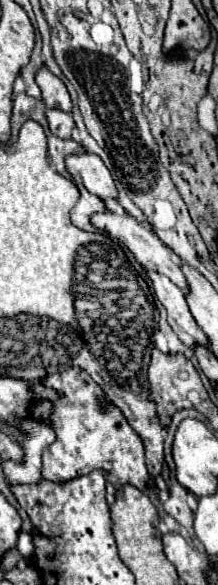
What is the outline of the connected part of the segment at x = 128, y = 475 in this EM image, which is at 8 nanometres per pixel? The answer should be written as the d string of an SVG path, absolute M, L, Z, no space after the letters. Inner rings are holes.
M69 368L65 372L45 376L41 384L63 394L63 398L55 402L55 410L51 414L51 426L57 432L57 442L43 452L43 478L51 482L69 482L93 470L107 470L115 488L133 484L135 488L145 490L149 472L145 466L143 442L117 406L109 406L105 412L101 410L99 396L103 390L97 382L83 368Z

